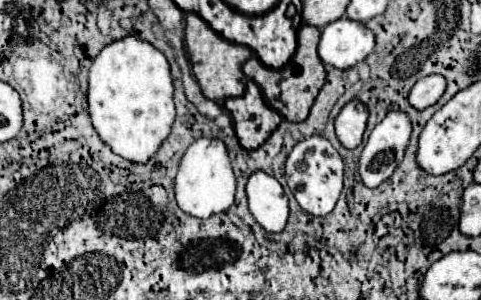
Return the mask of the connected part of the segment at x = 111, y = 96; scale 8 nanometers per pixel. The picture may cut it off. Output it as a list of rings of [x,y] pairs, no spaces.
[[[127,35],[103,47],[89,73],[89,115],[99,137],[113,153],[147,163],[169,137],[175,119],[173,77],[167,57],[135,35]]]

